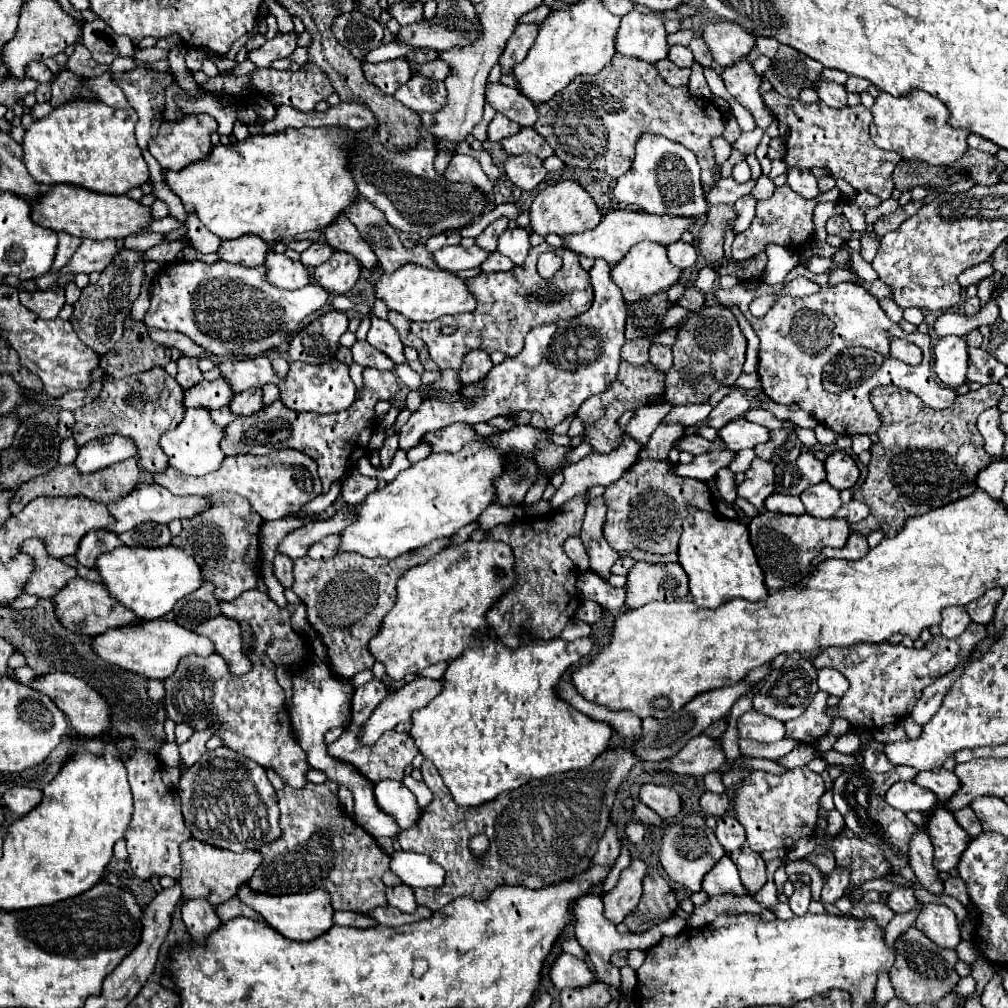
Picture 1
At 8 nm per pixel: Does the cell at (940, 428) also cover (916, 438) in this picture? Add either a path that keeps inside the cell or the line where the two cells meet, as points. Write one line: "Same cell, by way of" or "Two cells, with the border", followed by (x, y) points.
Same cell, by way of (930, 439)

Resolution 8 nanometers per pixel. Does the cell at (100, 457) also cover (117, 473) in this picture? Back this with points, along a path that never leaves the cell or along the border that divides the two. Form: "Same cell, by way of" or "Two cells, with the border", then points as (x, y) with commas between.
Two cells, with the border (74, 463), (78, 472), (91, 474), (92, 472), (109, 468), (112, 464), (117, 464), (122, 462), (122, 460), (135, 457)

